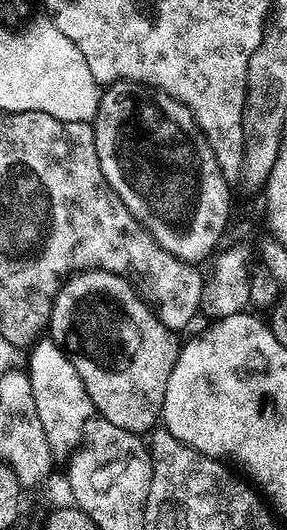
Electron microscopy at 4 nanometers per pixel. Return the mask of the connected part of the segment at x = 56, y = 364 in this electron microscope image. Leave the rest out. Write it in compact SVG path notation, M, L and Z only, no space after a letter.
M37 339L31 345L28 354L26 371L30 378L30 390L34 390L38 418L42 418L42 430L46 430L46 442L52 447L53 457L67 457L80 443L80 436L84 432L80 420L93 419L94 409L90 402L90 394L86 394L86 386L82 386L82 378L78 378L74 362L70 362L64 349L55 340Z

